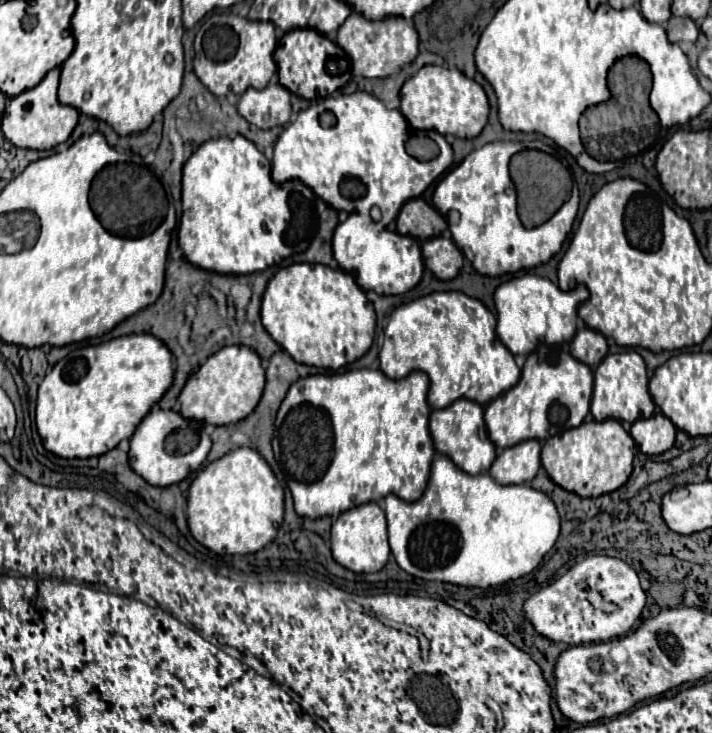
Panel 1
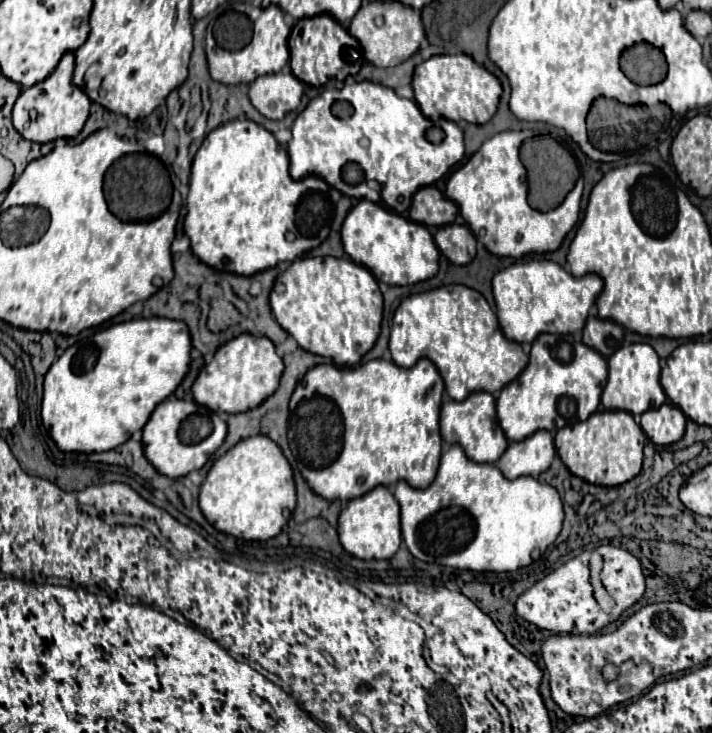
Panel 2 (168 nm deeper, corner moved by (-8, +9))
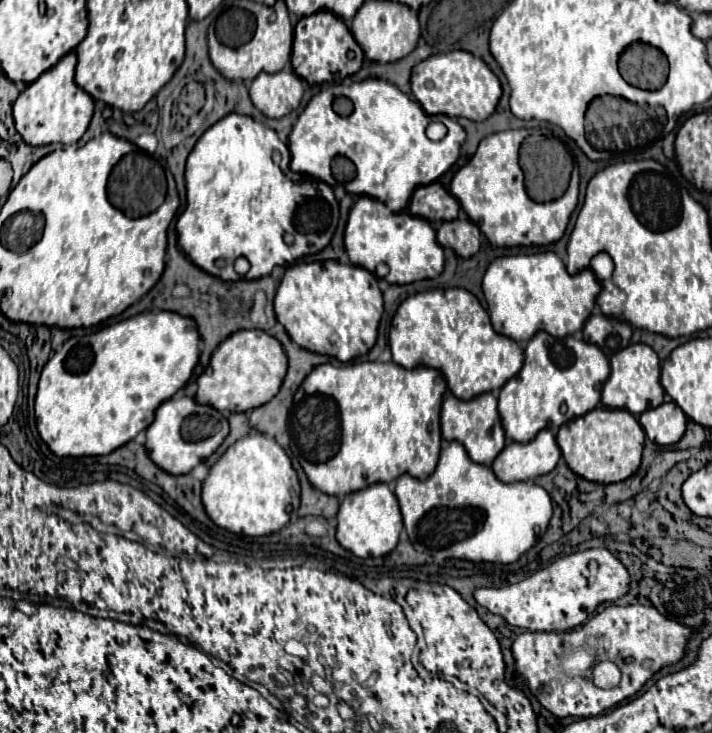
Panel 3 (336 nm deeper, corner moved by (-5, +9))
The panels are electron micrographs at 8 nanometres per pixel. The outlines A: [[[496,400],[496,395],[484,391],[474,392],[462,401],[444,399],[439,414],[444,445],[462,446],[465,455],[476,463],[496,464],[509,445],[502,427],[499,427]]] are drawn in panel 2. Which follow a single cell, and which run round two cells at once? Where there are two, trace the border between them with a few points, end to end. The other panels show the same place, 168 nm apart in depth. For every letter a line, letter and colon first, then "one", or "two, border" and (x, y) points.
A: one

